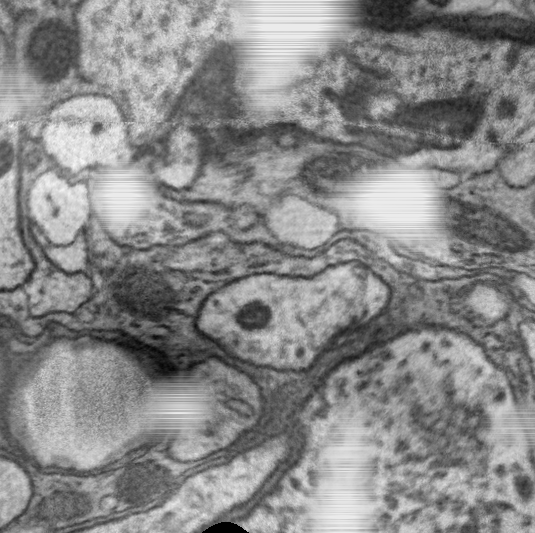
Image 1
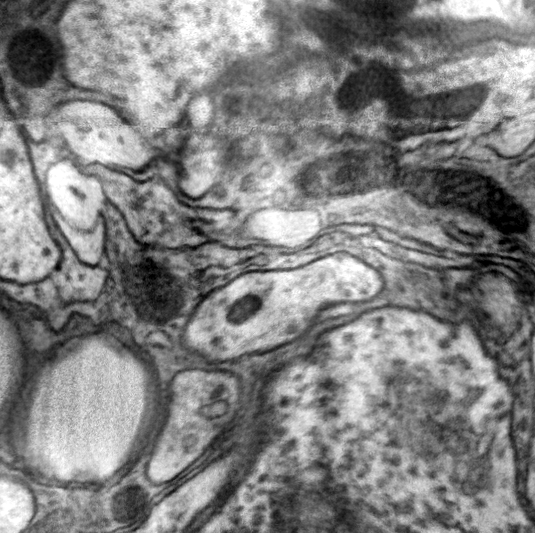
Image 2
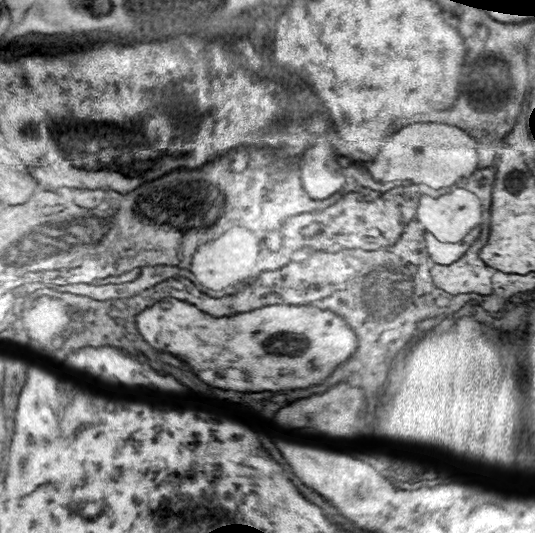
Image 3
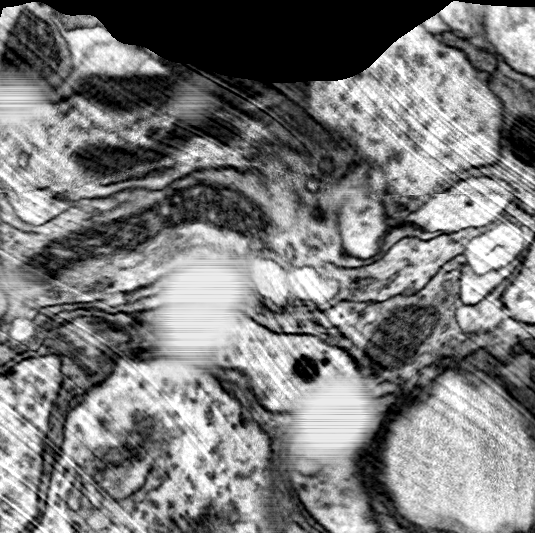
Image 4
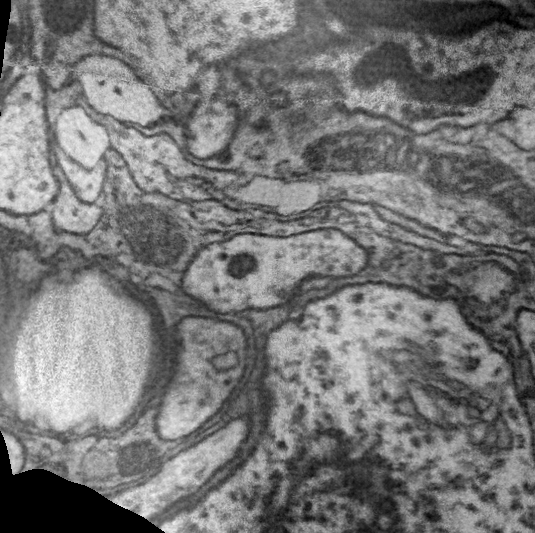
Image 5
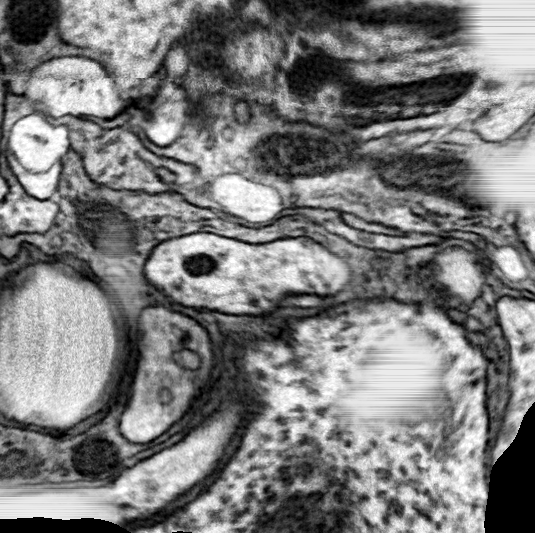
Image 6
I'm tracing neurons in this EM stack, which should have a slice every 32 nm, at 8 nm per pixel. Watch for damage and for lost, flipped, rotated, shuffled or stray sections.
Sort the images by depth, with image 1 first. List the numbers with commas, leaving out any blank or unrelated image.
1, 3, 6, 2, 5, 4

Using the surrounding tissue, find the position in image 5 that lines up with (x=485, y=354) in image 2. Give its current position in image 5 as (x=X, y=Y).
(x=471, y=330)

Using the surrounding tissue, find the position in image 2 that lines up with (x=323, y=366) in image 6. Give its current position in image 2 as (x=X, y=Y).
(x=346, y=379)

